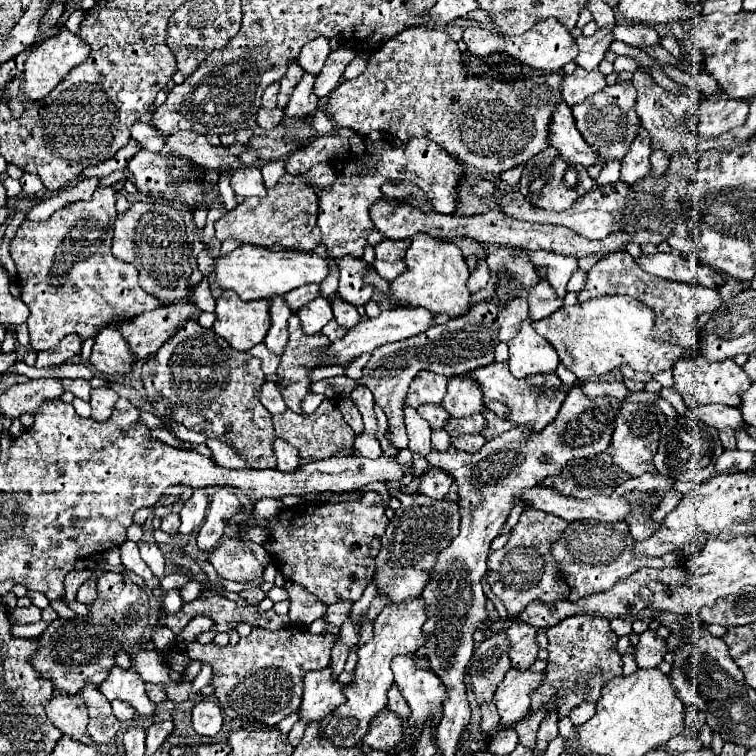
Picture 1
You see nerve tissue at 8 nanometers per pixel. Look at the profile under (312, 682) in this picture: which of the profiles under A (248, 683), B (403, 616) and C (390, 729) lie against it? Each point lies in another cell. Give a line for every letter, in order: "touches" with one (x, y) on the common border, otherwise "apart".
A: touches (302, 683)
B: touches (344, 698)
C: apart

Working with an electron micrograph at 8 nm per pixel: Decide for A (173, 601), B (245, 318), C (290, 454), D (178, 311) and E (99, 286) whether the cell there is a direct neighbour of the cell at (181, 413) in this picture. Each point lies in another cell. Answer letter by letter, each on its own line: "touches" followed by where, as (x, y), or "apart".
A: apart
B: touches (227, 341)
C: touches (274, 453)
D: touches (162, 345)
E: apart

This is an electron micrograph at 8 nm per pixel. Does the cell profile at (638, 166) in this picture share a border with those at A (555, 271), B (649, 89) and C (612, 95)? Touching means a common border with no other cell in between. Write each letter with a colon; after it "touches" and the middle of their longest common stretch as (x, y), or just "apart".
A: apart
B: touches (648, 134)
C: touches (631, 143)

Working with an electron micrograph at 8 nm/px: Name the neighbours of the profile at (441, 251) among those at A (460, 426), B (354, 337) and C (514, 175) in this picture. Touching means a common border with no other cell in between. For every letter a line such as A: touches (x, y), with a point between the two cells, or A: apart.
A: apart
B: touches (418, 307)
C: apart

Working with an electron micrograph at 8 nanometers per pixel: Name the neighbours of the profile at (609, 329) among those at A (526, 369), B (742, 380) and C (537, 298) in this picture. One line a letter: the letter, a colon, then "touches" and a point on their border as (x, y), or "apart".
A: touches (547, 341)
B: touches (683, 358)
C: touches (548, 315)

